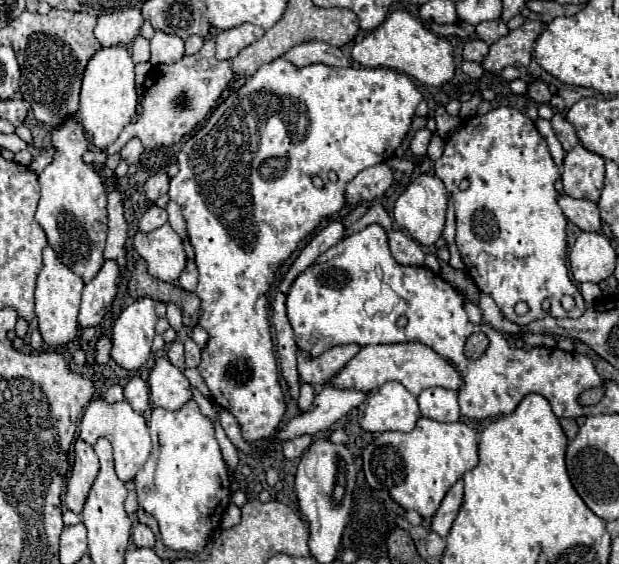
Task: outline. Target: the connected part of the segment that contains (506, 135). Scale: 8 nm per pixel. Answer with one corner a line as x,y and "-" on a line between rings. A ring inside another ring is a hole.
498,106
488,114
476,114
462,118
462,126
448,136
446,148
440,160
434,162
434,174
444,182
456,208
456,246
462,262
470,272
476,286
490,294
504,316
516,324
530,324
546,316
542,302
550,300
550,316
554,318
578,318
584,314
584,298
570,282
566,268
566,218
556,202
554,184
560,176
556,162
550,156
546,140
536,130
534,122
512,106
-
468,180
466,190
458,190
460,182
-
568,294
576,300
576,306
566,312
560,306
560,298
-
524,300
530,310
524,316
514,312
514,304

